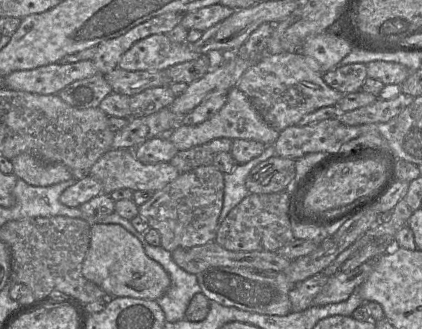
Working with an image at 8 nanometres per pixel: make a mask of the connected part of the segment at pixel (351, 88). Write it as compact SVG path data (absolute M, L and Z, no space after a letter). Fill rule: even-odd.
M353 63L339 65L323 73L324 82L342 94L354 93L361 90L367 76L366 64Z

